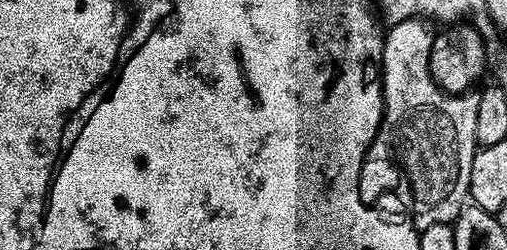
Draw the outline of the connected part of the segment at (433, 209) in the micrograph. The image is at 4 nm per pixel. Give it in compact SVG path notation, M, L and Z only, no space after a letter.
M417 17L407 19L401 23L393 23L384 31L384 48L382 49L382 82L384 85L384 119L380 122L378 133L374 141L368 147L368 152L364 155L364 164L360 170L360 197L365 201L376 201L379 195L384 195L387 191L397 191L402 202L408 206L407 214L413 227L423 229L430 225L442 225L443 223L455 224L456 218L460 216L460 210L465 207L469 198L468 186L470 185L470 165L474 165L474 157L478 150L476 138L474 137L474 117L478 117L478 94L467 93L460 95L450 95L442 91L435 83L431 75L431 51L434 40L434 32L425 20Z

